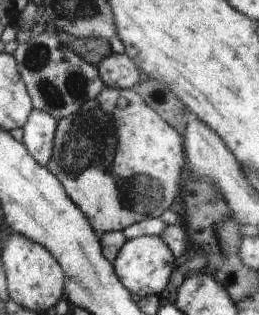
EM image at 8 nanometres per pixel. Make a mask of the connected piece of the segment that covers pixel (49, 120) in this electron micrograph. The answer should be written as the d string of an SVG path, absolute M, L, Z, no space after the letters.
M33 109L23 125L22 143L41 166L47 167L50 163L57 123L47 112Z

